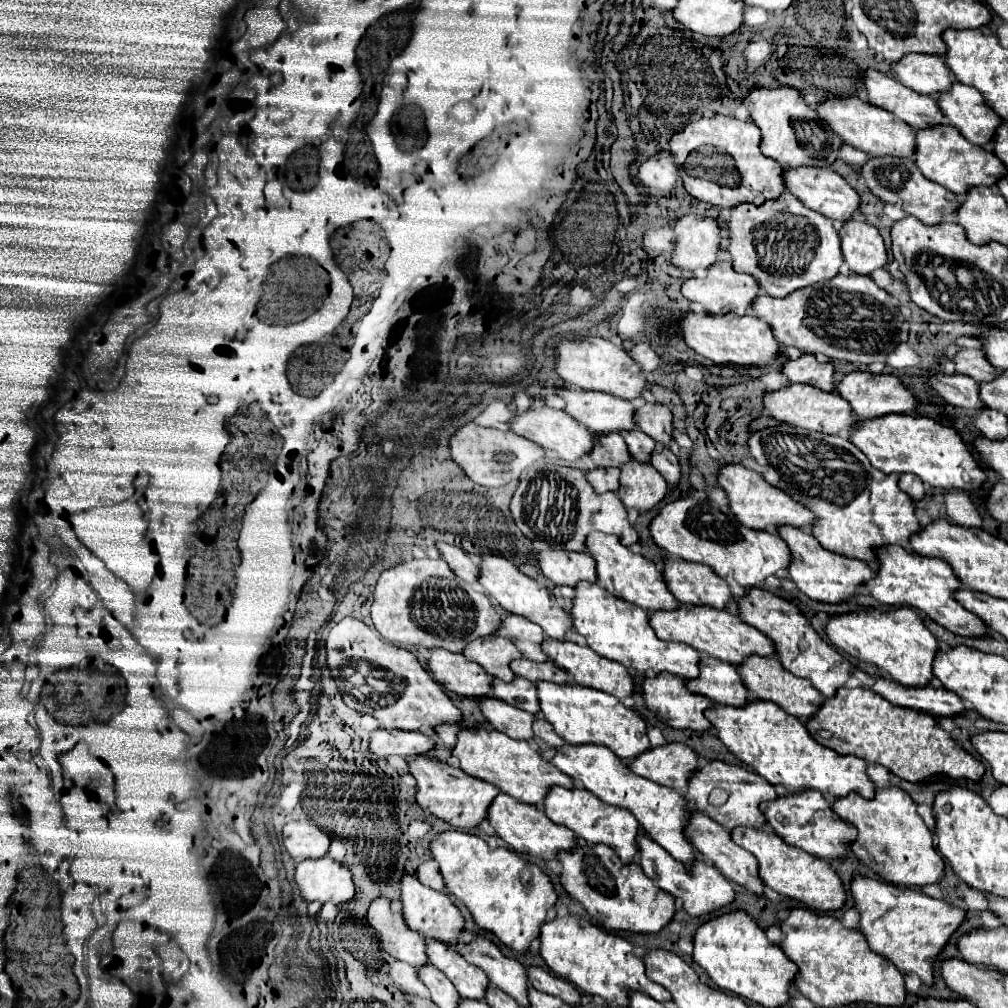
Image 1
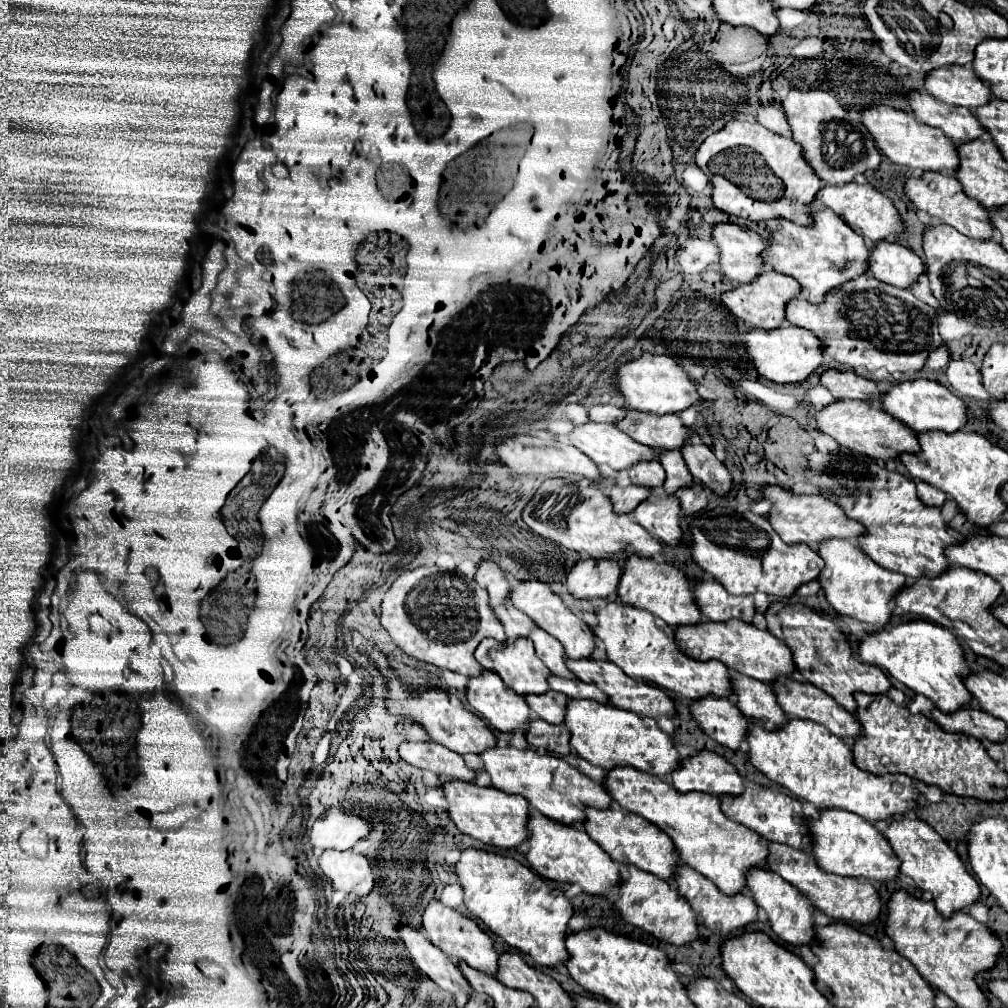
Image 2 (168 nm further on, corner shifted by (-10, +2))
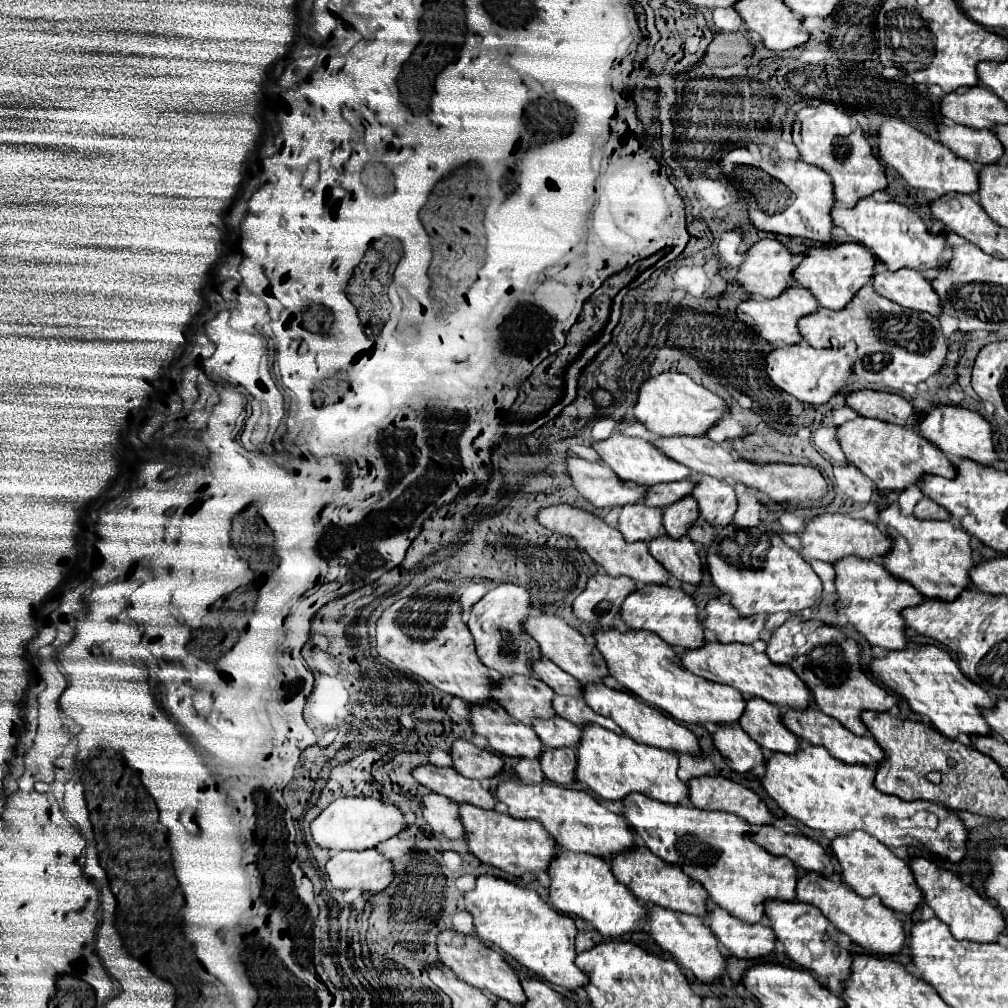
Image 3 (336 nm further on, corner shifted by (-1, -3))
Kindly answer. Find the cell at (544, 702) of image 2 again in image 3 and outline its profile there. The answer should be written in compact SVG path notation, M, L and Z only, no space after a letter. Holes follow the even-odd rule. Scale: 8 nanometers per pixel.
M554 715L554 719L534 719L532 727L546 747L574 747L580 739L580 727L560 715Z

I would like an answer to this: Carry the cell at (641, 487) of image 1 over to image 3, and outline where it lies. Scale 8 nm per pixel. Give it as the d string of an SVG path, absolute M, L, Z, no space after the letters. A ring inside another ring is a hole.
M662 535L662 539L652 539L648 543L650 555L660 561L678 581L682 583L698 583L700 581L700 557L694 541L690 537L674 539L670 535Z

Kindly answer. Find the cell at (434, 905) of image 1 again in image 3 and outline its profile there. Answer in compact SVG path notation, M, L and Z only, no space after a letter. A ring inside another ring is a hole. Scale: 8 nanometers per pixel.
M452 929L438 931L436 933L436 951L438 951L440 963L444 967L448 967L456 977L460 977L462 981L466 981L472 987L480 989L482 993L486 993L490 997L506 999L506 1001L510 1001L514 1005L522 1005L526 1001L516 971L502 959L502 955L498 951L494 951L488 945L484 945L476 937L462 935L462 933L452 931Z

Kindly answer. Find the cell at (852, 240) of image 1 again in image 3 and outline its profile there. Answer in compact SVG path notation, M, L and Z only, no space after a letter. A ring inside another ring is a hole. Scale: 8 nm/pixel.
M902 269L902 271L884 271L876 273L872 279L874 291L878 291L882 297L908 307L916 311L928 311L930 315L940 313L940 299L934 293L932 285L914 269Z

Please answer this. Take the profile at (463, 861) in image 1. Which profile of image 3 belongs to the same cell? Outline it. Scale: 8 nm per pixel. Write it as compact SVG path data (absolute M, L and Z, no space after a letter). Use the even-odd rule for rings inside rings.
M478 875L476 887L464 895L464 905L474 919L476 937L500 947L534 975L566 989L582 987L588 981L588 977L574 965L574 919L552 909L534 889L520 887L502 877Z

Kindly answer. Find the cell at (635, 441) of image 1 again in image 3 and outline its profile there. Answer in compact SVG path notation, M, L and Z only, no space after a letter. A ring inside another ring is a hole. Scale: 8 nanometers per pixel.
M686 495L686 499L678 499L678 503L672 503L670 507L664 507L662 511L662 525L666 527L666 533L672 537L686 535L688 525L692 525L698 517L698 503L692 495Z

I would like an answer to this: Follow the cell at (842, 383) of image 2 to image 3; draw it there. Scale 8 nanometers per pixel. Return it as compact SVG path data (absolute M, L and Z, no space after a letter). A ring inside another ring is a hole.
M852 391L846 393L846 405L852 407L858 415L882 419L886 423L898 423L912 427L918 411L896 393L882 391Z

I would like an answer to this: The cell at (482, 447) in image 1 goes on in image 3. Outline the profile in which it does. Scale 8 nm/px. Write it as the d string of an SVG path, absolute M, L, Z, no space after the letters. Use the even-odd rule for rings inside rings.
M566 457L566 475L572 481L572 487L590 501L594 507L612 507L628 505L642 501L644 487L622 481L616 477L610 467L598 461L586 461L580 457Z

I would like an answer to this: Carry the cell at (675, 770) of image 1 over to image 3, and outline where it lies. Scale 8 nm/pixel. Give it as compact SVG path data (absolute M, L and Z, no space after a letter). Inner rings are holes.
M702 775L688 781L688 801L698 809L728 811L748 823L772 823L772 815L760 797L722 775Z

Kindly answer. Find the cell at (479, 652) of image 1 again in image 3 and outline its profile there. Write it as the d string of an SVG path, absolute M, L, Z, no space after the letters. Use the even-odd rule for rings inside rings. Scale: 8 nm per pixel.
M510 675L494 681L494 695L498 695L498 705L508 711L514 719L530 725L534 717L554 717L552 699L554 691L530 675Z

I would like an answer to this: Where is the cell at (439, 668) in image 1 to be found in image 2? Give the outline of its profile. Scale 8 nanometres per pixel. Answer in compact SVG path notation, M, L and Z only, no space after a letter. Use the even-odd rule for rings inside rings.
M487 670L483 672L483 678L469 678L467 702L475 714L499 732L519 732L525 736L529 730L529 722L533 718L531 708L523 702L523 698L511 694L499 676Z

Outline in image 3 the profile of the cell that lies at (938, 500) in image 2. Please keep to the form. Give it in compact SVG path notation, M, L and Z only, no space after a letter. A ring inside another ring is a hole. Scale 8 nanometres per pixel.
M922 497L914 507L914 517L918 519L950 519L950 513L928 497Z

